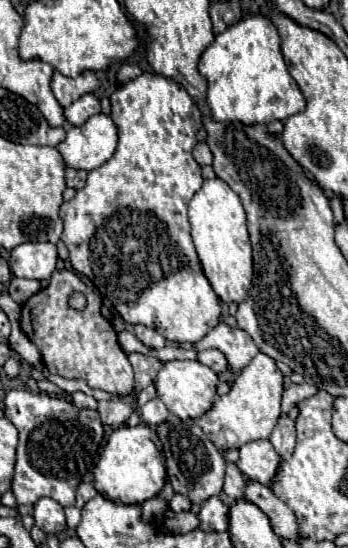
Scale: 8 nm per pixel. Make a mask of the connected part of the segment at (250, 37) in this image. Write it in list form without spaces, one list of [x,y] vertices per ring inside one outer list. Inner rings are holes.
[[[249,16],[229,26],[225,32],[217,34],[213,44],[205,48],[199,60],[199,72],[207,80],[205,104],[209,106],[211,118],[215,122],[241,122],[241,124],[269,124],[273,120],[285,120],[305,108],[305,98],[291,78],[287,64],[281,54],[279,34],[273,22],[265,16]]]

